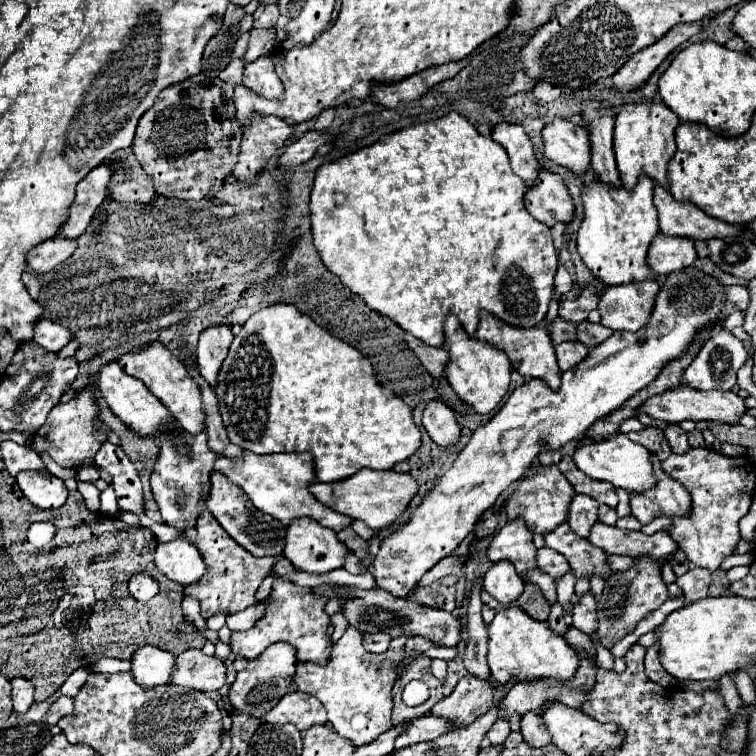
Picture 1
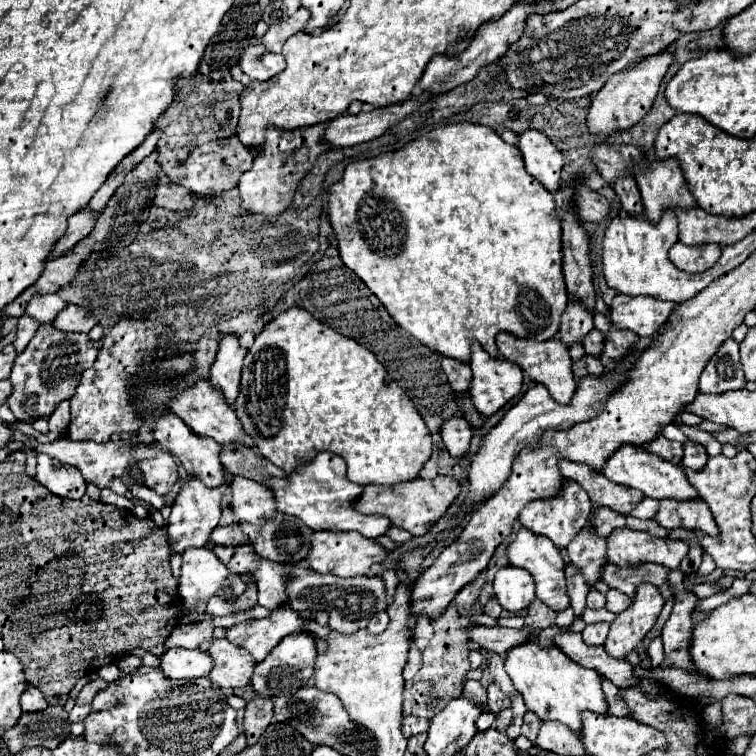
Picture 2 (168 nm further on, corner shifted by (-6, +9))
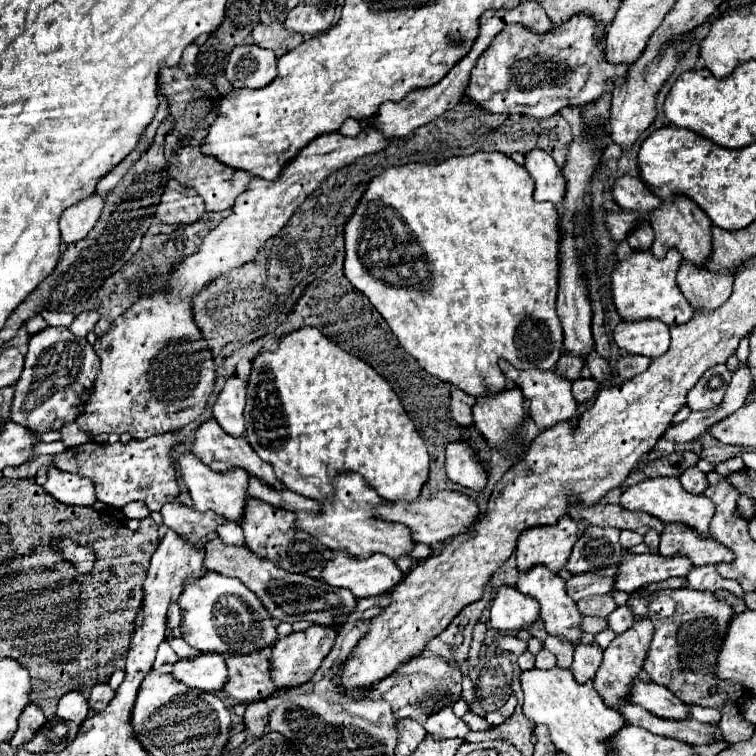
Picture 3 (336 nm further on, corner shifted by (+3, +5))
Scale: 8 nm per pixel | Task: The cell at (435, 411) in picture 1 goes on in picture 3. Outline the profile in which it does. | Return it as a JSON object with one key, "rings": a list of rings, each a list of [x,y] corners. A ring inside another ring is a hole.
{"rings":[[[450,442],[446,446],[444,468],[452,482],[472,490],[482,490],[486,486],[486,472],[478,462],[476,452],[466,442]]]}

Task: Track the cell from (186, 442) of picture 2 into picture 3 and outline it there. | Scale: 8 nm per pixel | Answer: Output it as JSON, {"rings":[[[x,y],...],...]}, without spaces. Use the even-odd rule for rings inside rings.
{"rings":[[[174,450],[174,456],[176,456],[176,462],[178,462],[178,470],[180,470],[182,482],[186,484],[196,510],[200,510],[200,512],[214,510],[216,514],[220,514],[220,516],[224,516],[226,520],[232,520],[232,522],[238,522],[242,518],[242,514],[244,514],[244,502],[248,498],[248,494],[246,494],[248,474],[244,470],[230,468],[228,472],[212,472],[192,452],[182,452],[180,454],[180,452]]]}

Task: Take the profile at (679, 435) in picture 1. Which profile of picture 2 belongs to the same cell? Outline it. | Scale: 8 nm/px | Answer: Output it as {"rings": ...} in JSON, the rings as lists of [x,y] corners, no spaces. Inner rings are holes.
{"rings":[[[695,442],[685,444],[685,456],[683,456],[683,466],[685,468],[701,472],[707,466],[707,460],[709,460],[709,456],[707,456],[707,452],[701,444],[695,444]]]}

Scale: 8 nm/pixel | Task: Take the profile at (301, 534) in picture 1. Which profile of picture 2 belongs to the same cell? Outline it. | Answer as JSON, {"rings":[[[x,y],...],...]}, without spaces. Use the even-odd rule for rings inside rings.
{"rings":[[[313,532],[313,548],[309,552],[307,564],[321,574],[335,574],[341,578],[351,578],[351,576],[367,576],[369,568],[373,564],[385,562],[387,552],[385,548],[361,536],[359,532]]]}

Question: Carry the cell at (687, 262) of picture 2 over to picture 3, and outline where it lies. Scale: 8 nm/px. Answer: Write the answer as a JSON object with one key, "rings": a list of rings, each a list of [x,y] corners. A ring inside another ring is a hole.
{"rings":[[[682,260],[676,272],[676,282],[692,308],[714,310],[732,294],[734,278],[728,272],[712,272]]]}

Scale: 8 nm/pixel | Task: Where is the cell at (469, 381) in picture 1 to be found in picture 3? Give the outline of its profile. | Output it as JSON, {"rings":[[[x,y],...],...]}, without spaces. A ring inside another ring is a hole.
{"rings":[[[504,388],[506,392],[496,392],[490,396],[478,396],[472,408],[474,426],[482,432],[494,448],[504,448],[506,438],[514,432],[516,424],[524,416],[522,392],[518,388]]]}

